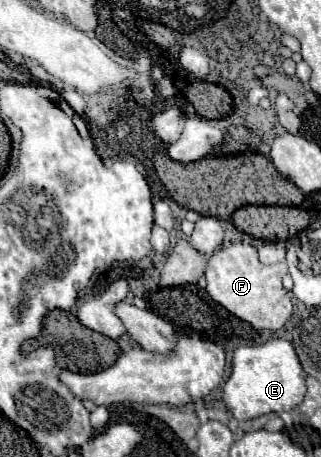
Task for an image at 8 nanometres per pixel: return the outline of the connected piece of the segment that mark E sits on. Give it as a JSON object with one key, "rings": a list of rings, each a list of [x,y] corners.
{"rings":[[[271,339],[265,345],[237,347],[231,359],[231,375],[221,385],[221,393],[227,411],[237,421],[289,411],[305,397],[305,371],[287,339]]]}

